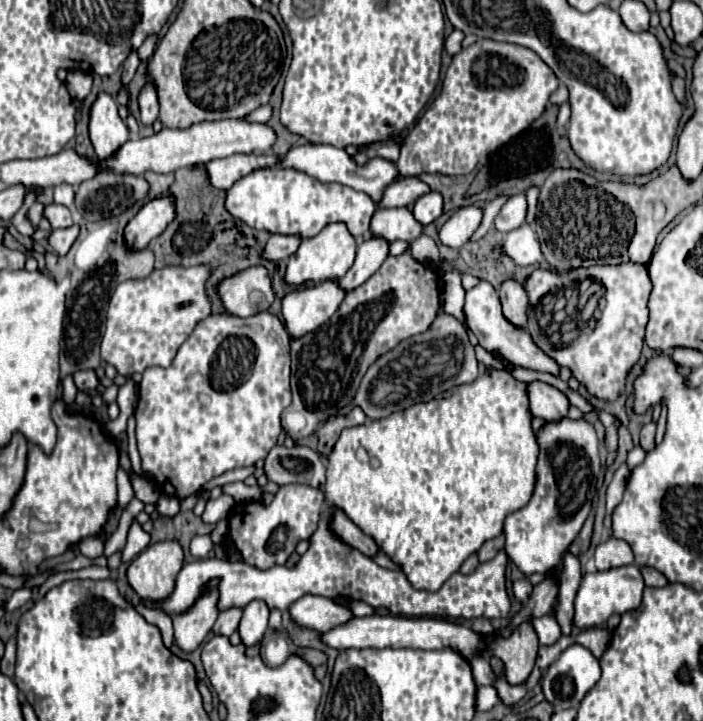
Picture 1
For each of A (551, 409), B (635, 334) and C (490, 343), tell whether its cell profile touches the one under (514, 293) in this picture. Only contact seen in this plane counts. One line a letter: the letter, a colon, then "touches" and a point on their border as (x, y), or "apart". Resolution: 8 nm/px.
A: apart
B: touches (528, 306)
C: touches (503, 313)

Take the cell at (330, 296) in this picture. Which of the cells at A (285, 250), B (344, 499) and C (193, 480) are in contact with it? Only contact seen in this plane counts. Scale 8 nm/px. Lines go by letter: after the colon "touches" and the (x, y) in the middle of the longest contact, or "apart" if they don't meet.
A: apart
B: apart
C: touches (285, 330)

